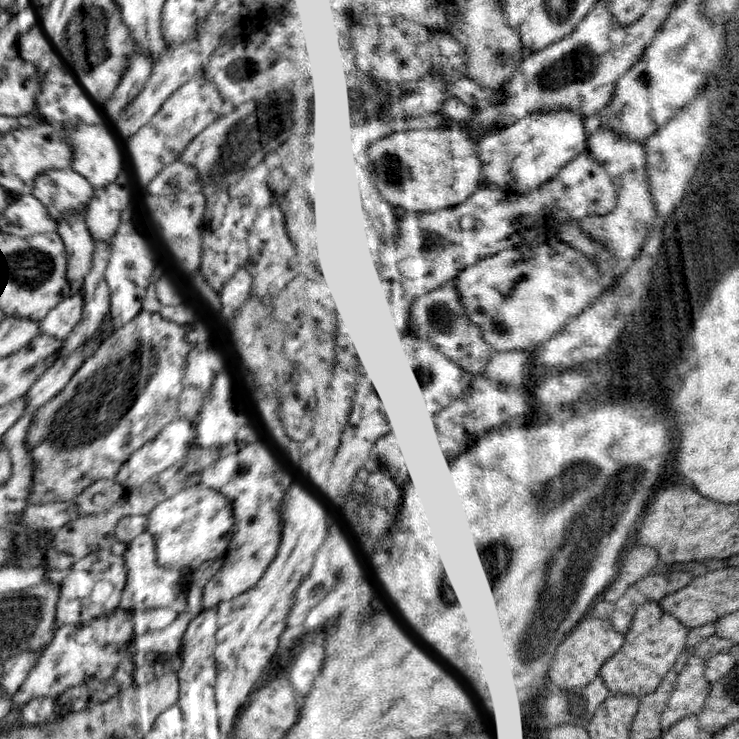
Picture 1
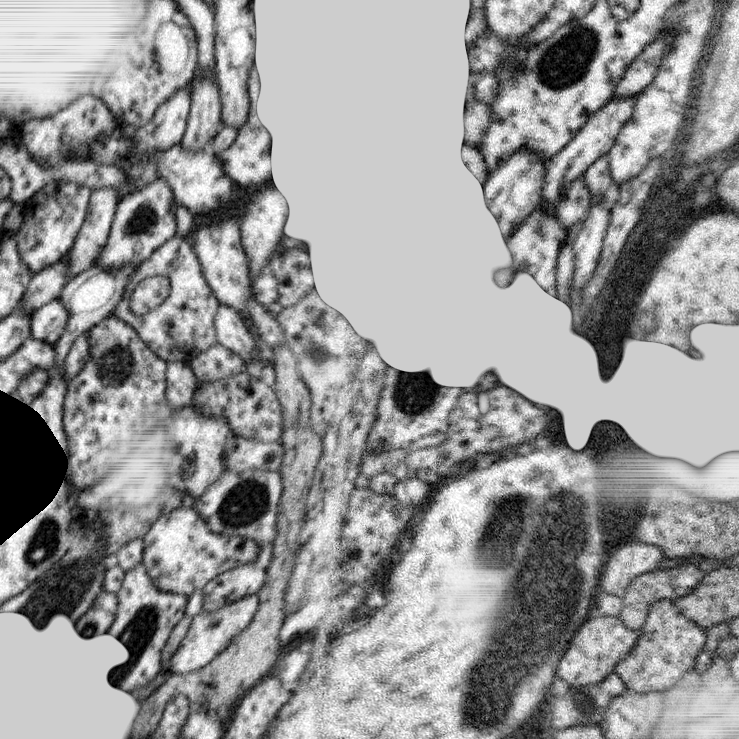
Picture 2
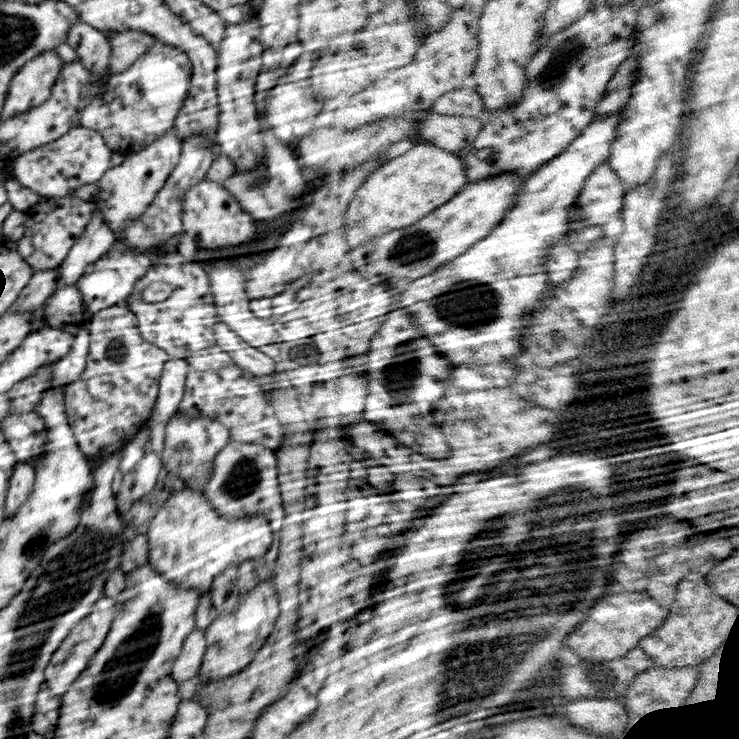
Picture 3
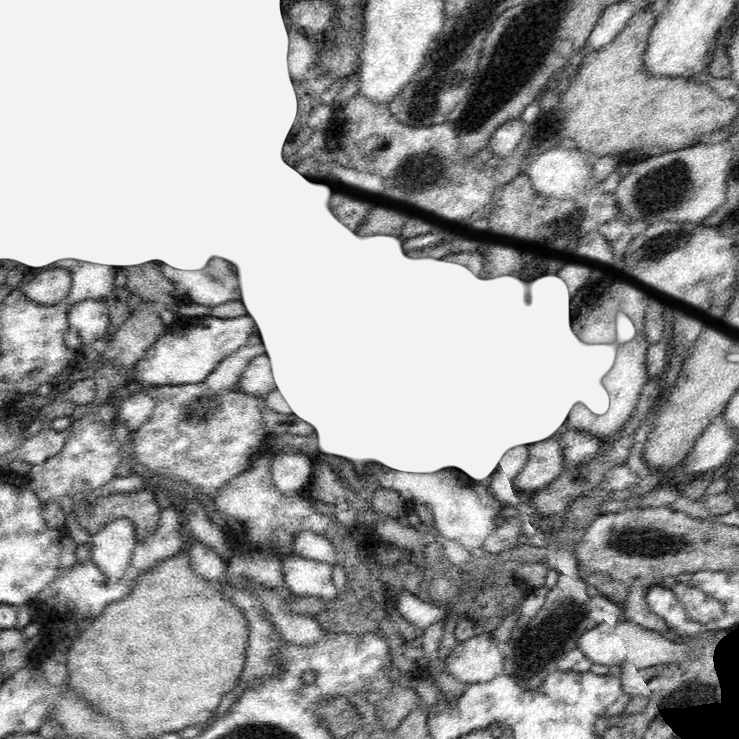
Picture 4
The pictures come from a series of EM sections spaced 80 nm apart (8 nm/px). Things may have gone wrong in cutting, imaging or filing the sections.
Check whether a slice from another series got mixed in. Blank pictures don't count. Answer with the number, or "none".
4

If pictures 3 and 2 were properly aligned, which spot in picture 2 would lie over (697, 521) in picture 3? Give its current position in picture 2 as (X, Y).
(667, 546)

